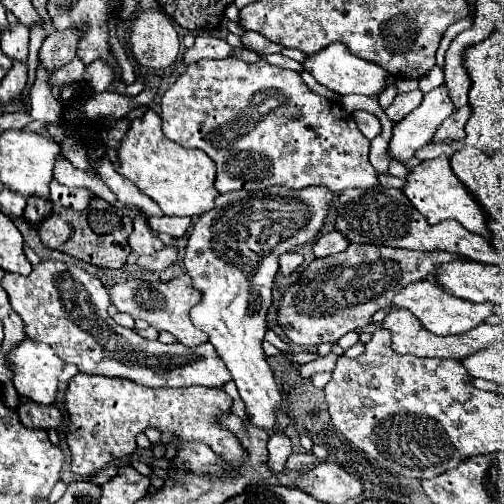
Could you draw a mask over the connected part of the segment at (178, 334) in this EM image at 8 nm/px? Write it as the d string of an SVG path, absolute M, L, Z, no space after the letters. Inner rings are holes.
M183 273L181 277L175 277L167 283L161 283L161 281L149 283L149 281L141 281L141 279L127 279L121 283L113 283L109 287L109 295L111 295L111 303L119 311L129 313L133 319L147 321L157 331L169 331L179 343L183 343L187 347L195 347L205 341L203 331L193 327L193 323L189 319L191 307L195 307L195 303L199 301L199 291L193 289L191 277L187 273Z

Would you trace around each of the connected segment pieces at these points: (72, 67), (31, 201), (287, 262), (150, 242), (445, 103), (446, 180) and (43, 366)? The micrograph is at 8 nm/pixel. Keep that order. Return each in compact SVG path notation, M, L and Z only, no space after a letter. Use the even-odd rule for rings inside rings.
M74 57L67 65L53 72L53 75L49 78L49 83L54 86L81 81L84 70L84 63L78 57Z
M27 197L27 207L25 207L25 219L31 225L41 223L53 209L53 203L43 197Z
M287 251L287 253L283 253L283 255L279 257L279 271L281 271L283 275L289 275L289 273L293 273L301 263L303 263L303 255L301 255L299 251Z
M135 217L133 219L133 233L127 239L129 247L139 253L139 255L151 255L153 251L157 251L159 247L163 247L161 239L157 235L151 233L151 229L147 227L145 217Z
M439 85L423 95L421 105L411 111L403 121L393 125L393 137L389 143L391 157L397 161L405 161L413 157L413 153L427 145L437 127L453 113L453 103L447 87Z
M439 155L435 159L421 161L417 167L409 169L409 175L405 181L407 181L403 187L405 197L421 211L421 215L427 219L429 225L441 223L445 219L455 219L465 229L485 237L487 213L479 207L479 203L475 203L475 199L471 199L471 195L467 195L467 189L463 187L463 183L459 183L459 179L455 179L455 173L451 171L447 155Z
M23 339L15 349L11 349L7 353L7 359L9 359L9 367L13 371L11 381L13 381L15 391L29 401L51 405L53 399L55 399L57 387L59 387L57 377L63 369L63 361L55 355L55 351L45 343L39 343L39 341L33 341L33 339Z

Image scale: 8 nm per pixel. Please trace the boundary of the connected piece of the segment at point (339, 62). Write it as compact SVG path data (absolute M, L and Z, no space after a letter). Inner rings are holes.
M331 43L327 45L323 51L315 53L315 55L307 55L307 59L301 63L305 71L309 71L321 85L325 85L327 89L339 93L339 95L351 95L351 93L359 93L359 95L375 95L381 93L387 85L385 85L385 77L389 75L387 71L383 71L379 65L375 63L367 63L359 57L355 57L343 43Z

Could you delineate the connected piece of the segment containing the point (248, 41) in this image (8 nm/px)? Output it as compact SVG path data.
M245 33L241 37L241 47L243 49L249 49L249 51L257 51L257 53L263 53L263 55L269 55L269 53L279 53L283 47L279 47L279 43L269 43L267 39L263 39L263 35L259 33Z

